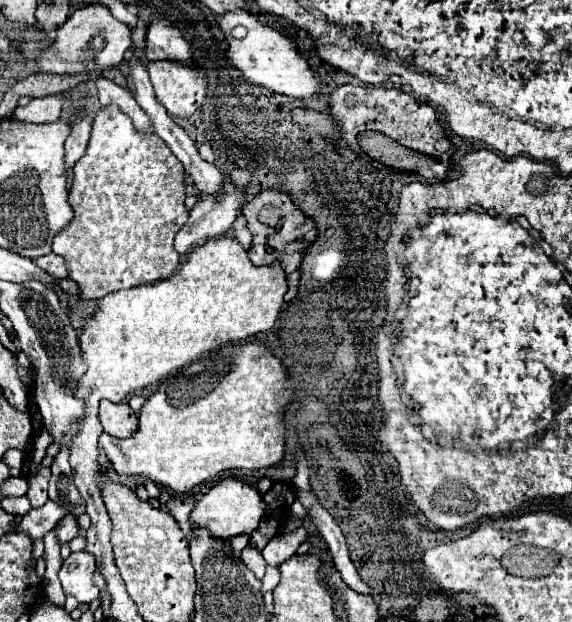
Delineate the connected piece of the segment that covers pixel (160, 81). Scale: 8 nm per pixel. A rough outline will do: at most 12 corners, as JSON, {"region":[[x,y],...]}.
{"region":[[150,62],[158,102],[170,116],[186,118],[208,96],[200,68]]}

